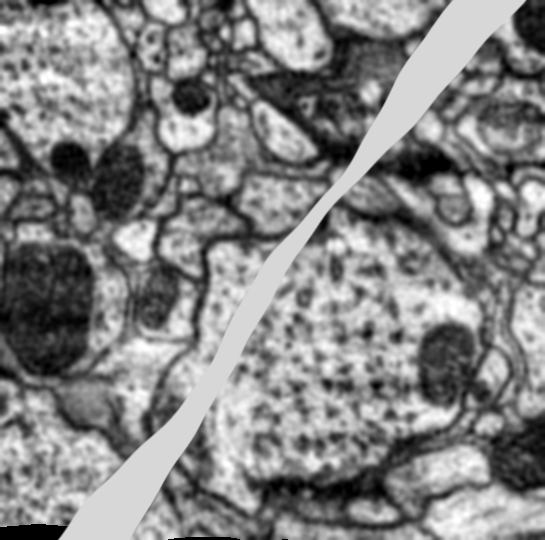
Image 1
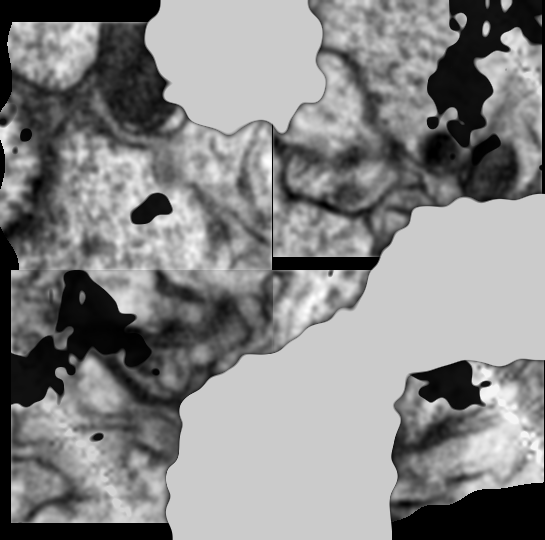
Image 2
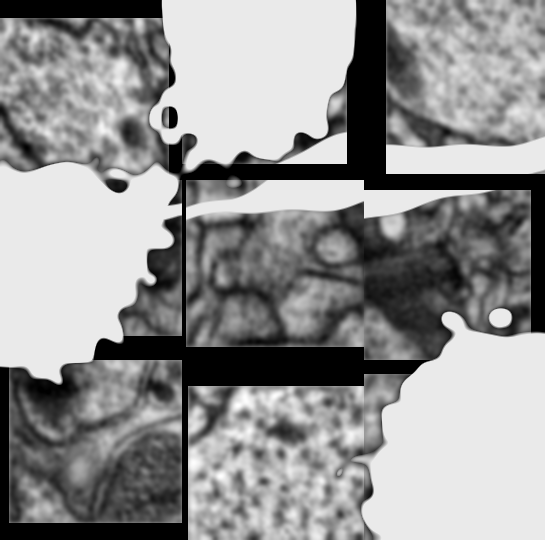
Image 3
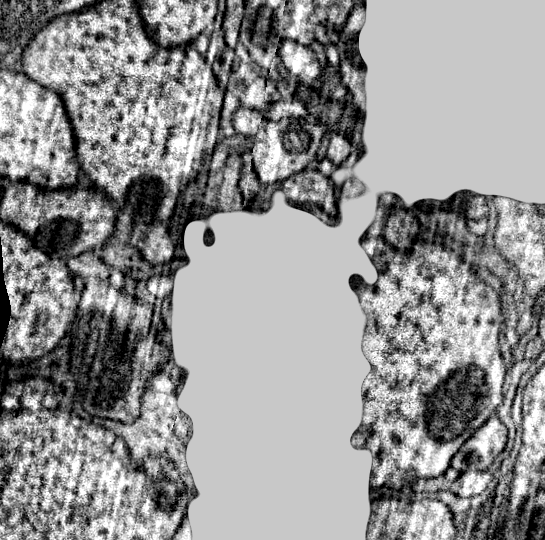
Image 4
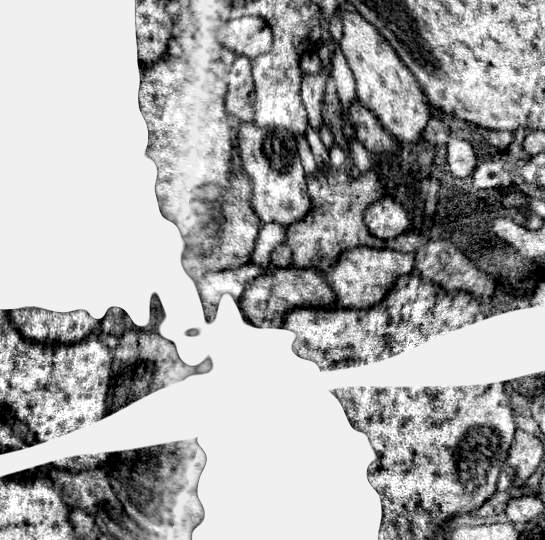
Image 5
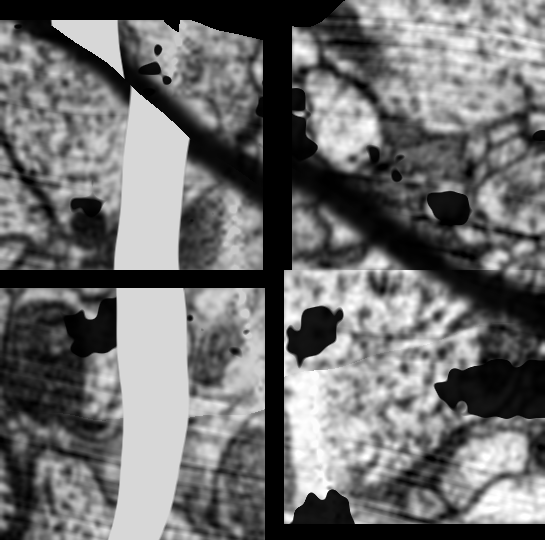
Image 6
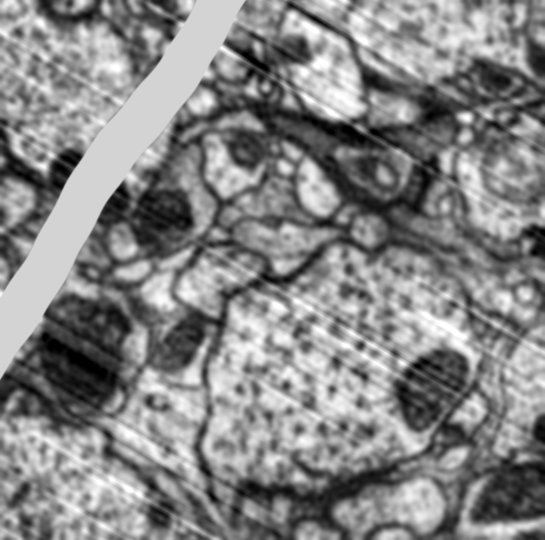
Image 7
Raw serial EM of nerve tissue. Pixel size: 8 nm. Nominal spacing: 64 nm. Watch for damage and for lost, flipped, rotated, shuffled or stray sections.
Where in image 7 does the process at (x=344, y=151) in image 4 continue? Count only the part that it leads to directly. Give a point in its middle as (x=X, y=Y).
(x=291, y=150)

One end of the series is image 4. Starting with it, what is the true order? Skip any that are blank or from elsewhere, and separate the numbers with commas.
4, 7, 2, 1, 6, 5, 3

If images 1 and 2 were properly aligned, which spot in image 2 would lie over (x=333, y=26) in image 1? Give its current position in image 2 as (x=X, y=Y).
(x=170, y=285)

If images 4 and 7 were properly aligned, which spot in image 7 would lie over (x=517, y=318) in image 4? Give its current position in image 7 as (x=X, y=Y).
(x=490, y=298)

